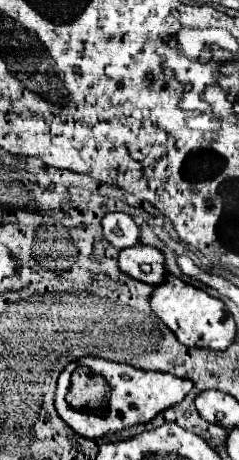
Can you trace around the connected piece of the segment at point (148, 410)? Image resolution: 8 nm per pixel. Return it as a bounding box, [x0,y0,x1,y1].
[56,357,194,439]

